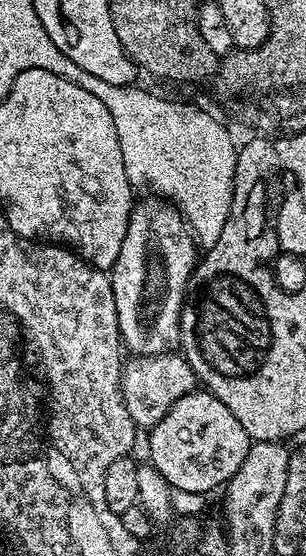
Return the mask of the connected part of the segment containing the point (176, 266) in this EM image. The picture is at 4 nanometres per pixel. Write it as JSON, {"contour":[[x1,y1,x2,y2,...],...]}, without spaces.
{"contour":[[137,199,128,219,126,238,118,254,115,266,110,270,114,306,116,307,116,326,120,329,123,347,137,356,163,356,171,353,180,342,180,311,184,308,188,279,193,279,198,263,198,245,189,229,187,220,180,215,175,204,163,199]]}

